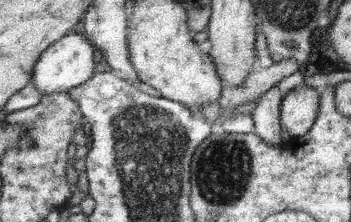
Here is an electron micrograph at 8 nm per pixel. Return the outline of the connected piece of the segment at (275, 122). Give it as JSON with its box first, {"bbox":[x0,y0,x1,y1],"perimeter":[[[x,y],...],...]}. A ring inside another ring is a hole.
{"bbox":[253,87,286,146],"perimeter":[[[279,87],[266,91],[258,99],[258,104],[253,111],[253,119],[255,119],[255,134],[263,138],[267,143],[281,146],[286,141],[281,142],[283,137],[283,125],[281,120],[282,101],[284,93]]]}

